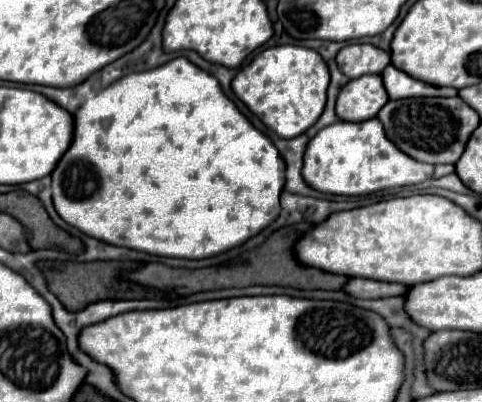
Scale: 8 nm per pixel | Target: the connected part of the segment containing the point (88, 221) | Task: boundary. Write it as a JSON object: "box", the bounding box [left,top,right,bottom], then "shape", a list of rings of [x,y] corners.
{"box":[51,57,285,259],"shape":[[[177,57],[157,69],[131,73],[129,77],[123,77],[121,81],[115,81],[95,97],[87,99],[81,109],[73,115],[73,141],[65,155],[59,159],[57,167],[51,173],[53,185],[53,205],[61,219],[69,223],[71,227],[83,231],[89,237],[95,237],[103,243],[127,247],[135,251],[143,251],[149,255],[159,257],[179,257],[179,259],[205,259],[219,255],[223,251],[229,251],[241,243],[245,243],[249,237],[257,235],[261,229],[265,229],[271,221],[277,219],[281,207],[279,207],[279,195],[285,185],[285,161],[281,159],[279,151],[271,143],[269,137],[265,137],[259,129],[251,125],[251,121],[237,109],[237,105],[221,91],[219,81],[193,65],[185,57]]]}

